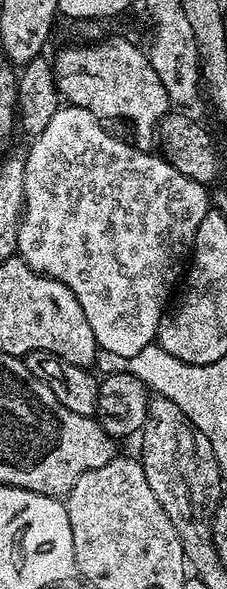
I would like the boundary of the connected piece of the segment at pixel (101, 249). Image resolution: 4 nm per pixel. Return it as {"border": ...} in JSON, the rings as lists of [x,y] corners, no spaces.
{"border":[[[61,106],[56,109],[54,118],[50,118],[46,130],[38,134],[31,141],[32,149],[28,156],[23,157],[24,161],[24,210],[20,217],[20,232],[16,236],[16,247],[19,259],[25,260],[35,272],[41,272],[43,276],[48,276],[51,280],[62,282],[72,293],[74,298],[78,298],[78,306],[86,314],[86,322],[90,322],[90,330],[94,330],[94,338],[101,349],[104,348],[112,356],[127,358],[138,354],[147,344],[153,343],[157,339],[160,330],[160,319],[163,318],[166,309],[169,307],[170,299],[168,295],[172,292],[172,287],[181,279],[185,271],[186,263],[184,259],[189,259],[196,243],[198,225],[202,218],[210,210],[210,192],[205,185],[194,182],[186,178],[164,159],[163,155],[155,154],[151,156],[148,152],[143,152],[140,148],[135,148],[132,144],[127,144],[124,140],[119,140],[112,132],[107,132],[105,125],[96,117],[90,115],[86,110],[73,108],[71,106]]]}

